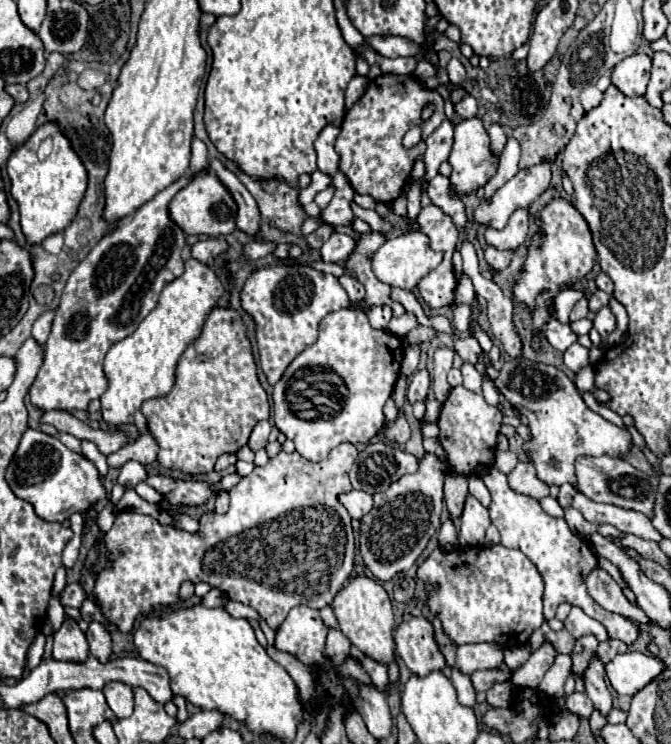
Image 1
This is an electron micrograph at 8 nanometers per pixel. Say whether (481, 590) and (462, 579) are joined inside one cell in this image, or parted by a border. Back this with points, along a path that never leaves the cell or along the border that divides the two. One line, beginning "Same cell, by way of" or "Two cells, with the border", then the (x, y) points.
Same cell, by way of (482, 589), (479, 577)

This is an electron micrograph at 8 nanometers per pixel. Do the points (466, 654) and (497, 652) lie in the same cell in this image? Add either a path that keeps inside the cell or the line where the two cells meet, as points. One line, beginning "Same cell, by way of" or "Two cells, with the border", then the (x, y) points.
Same cell, by way of (467, 652)

